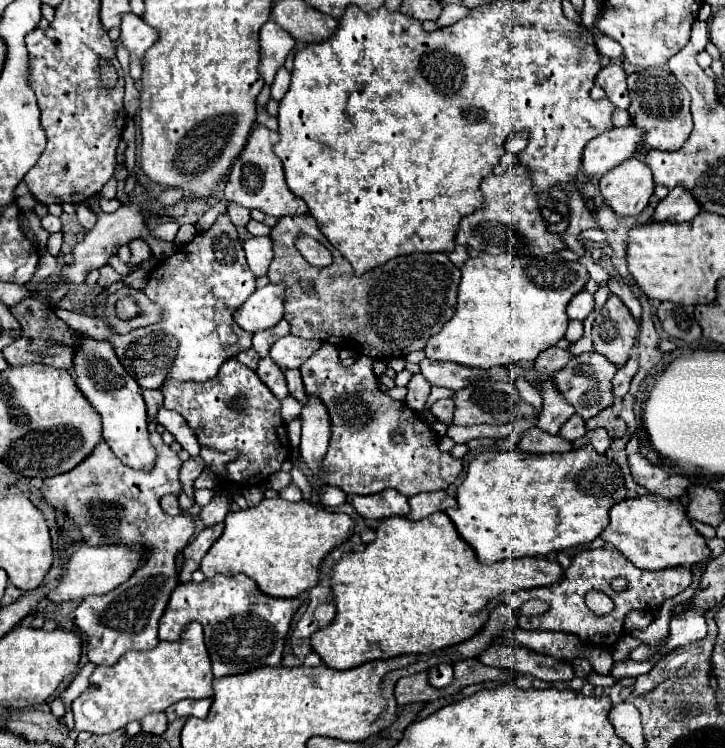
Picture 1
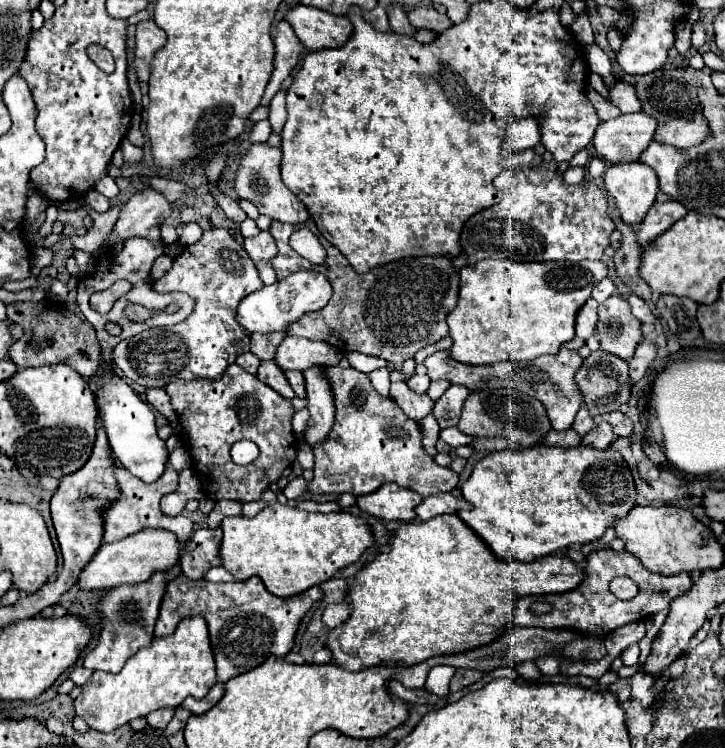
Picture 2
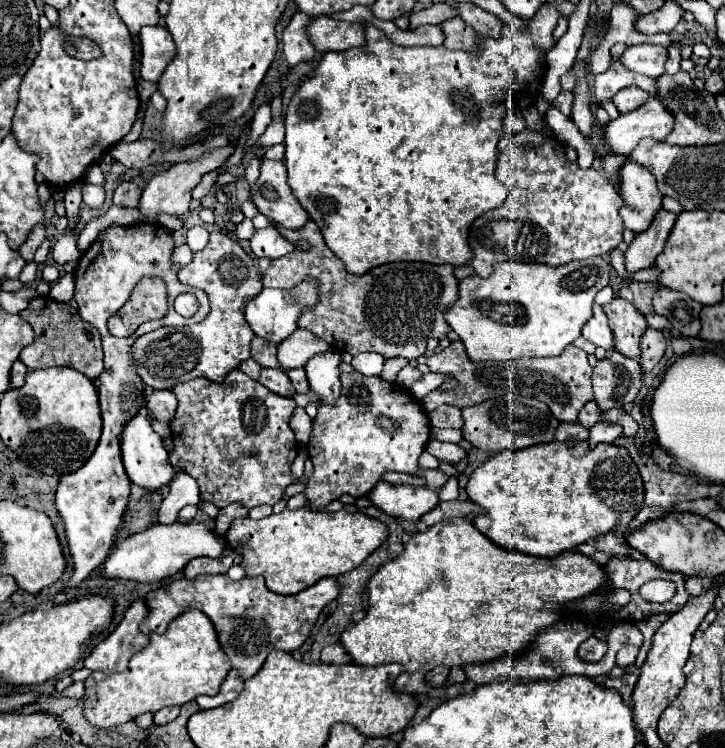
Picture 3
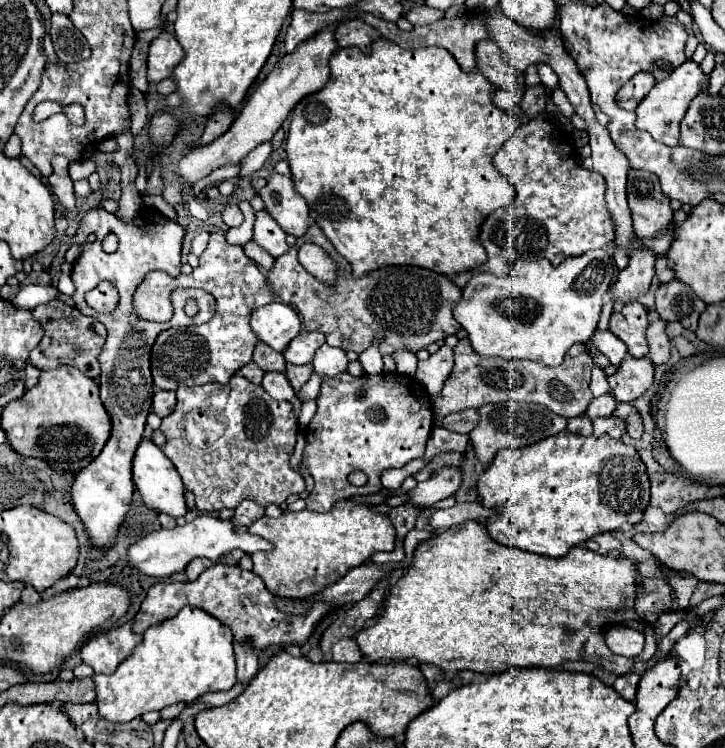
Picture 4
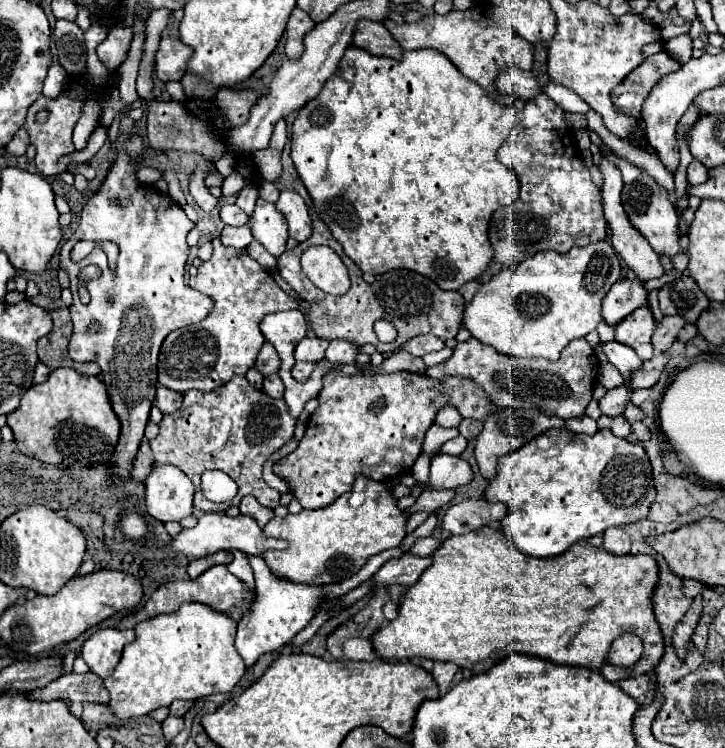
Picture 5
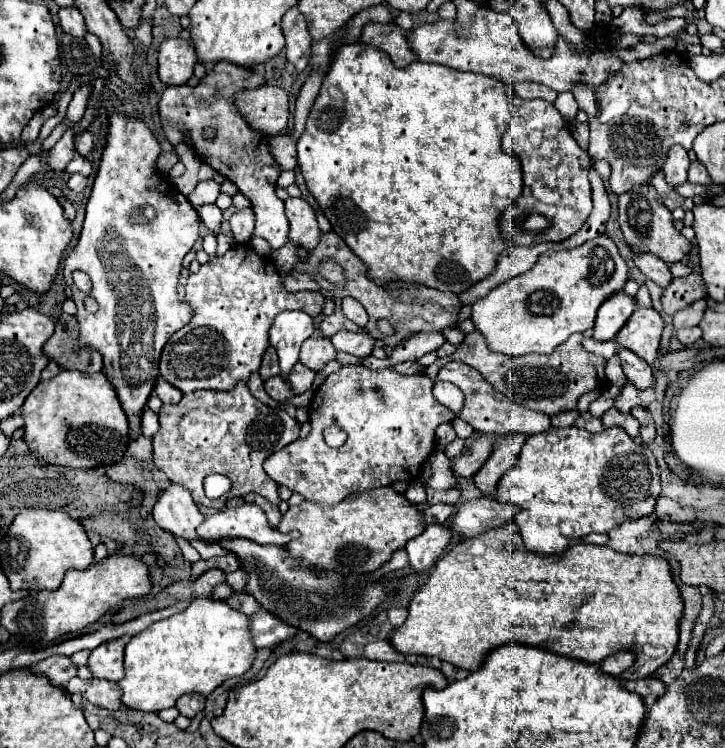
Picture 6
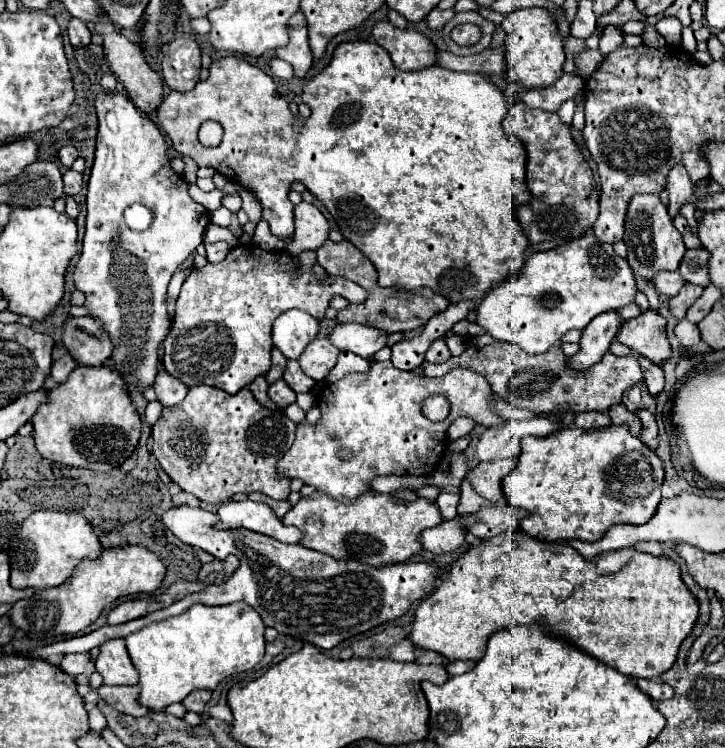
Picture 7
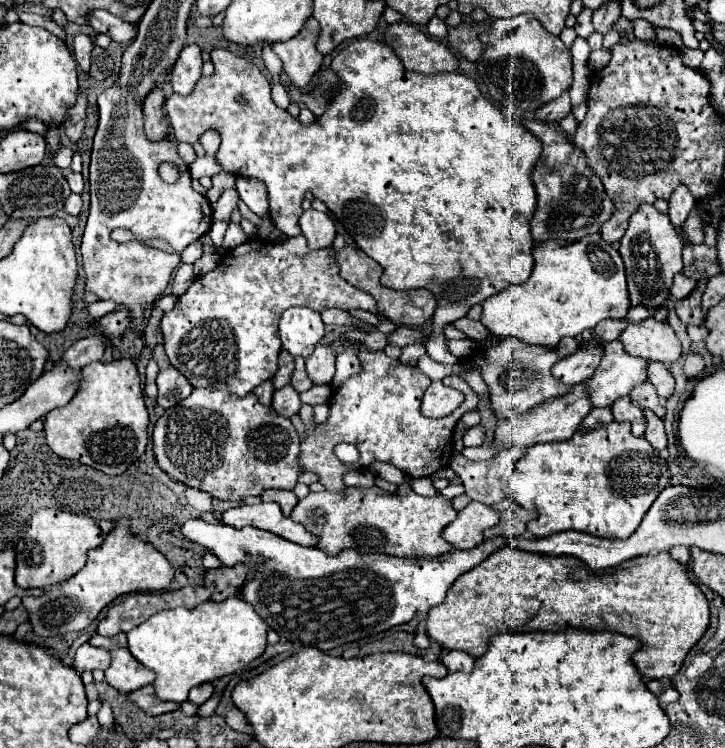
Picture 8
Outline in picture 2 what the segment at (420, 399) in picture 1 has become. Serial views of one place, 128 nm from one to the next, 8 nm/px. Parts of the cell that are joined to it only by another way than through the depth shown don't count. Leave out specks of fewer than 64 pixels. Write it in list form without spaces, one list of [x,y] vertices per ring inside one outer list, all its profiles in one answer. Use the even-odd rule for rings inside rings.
[[[412,376],[410,380],[406,380],[406,384],[408,384],[408,388],[412,390],[412,392],[416,392],[416,394],[426,394],[428,392],[428,386],[430,386],[430,378],[428,376]]]

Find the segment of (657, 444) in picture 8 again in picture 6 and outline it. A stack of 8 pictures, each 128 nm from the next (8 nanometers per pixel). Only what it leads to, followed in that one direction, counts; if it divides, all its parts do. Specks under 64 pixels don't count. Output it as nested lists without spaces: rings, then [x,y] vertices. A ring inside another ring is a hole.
[[[636,406],[632,408],[630,412],[638,422],[640,422],[640,438],[644,444],[650,444],[654,438],[656,438],[656,432],[654,432],[654,420],[652,420],[652,414],[642,408],[642,406]]]

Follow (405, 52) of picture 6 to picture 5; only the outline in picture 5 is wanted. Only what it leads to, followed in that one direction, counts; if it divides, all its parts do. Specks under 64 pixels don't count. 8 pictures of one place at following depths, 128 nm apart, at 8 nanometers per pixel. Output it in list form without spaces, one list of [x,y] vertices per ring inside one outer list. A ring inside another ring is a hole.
[[[360,20],[354,30],[354,46],[370,52],[372,56],[390,56],[396,60],[402,58],[400,44],[388,34],[388,30],[380,22]]]

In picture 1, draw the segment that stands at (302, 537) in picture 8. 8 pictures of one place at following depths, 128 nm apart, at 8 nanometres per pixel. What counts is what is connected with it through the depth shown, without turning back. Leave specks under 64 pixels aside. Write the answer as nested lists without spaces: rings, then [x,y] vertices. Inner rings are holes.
[[[82,544],[68,560],[68,568],[64,570],[62,578],[58,580],[56,588],[50,590],[46,594],[46,598],[50,602],[66,602],[66,600],[78,600],[78,598],[86,598],[92,594],[108,594],[110,590],[114,590],[116,586],[120,586],[120,582],[124,582],[124,578],[128,578],[132,574],[132,570],[136,570],[136,566],[140,566],[140,550],[128,550],[126,546],[88,546]]]

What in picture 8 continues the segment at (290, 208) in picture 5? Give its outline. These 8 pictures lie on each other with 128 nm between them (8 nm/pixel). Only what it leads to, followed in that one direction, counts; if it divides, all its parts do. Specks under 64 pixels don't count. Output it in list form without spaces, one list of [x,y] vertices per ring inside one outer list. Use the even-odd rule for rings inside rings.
[[[306,210],[300,216],[300,228],[308,240],[308,246],[326,246],[328,248],[336,236],[334,222],[328,218],[328,214],[318,212],[318,210]]]

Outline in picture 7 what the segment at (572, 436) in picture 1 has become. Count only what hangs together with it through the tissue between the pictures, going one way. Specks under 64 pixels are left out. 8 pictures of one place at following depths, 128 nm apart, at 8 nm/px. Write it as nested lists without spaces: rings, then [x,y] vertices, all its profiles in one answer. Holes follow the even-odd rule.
[[[636,384],[636,386],[628,388],[628,390],[624,392],[624,396],[622,396],[622,404],[624,404],[630,412],[634,412],[634,410],[638,410],[638,408],[646,408],[646,410],[654,410],[654,408],[656,408],[654,398],[650,396],[650,392],[646,390],[644,384]]]

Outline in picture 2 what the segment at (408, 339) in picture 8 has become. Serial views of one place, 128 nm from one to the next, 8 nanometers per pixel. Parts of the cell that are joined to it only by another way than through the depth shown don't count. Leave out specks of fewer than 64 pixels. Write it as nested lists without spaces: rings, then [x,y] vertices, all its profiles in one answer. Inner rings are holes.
[[[312,366],[304,372],[306,378],[306,400],[310,412],[310,424],[306,428],[304,440],[308,446],[322,444],[332,426],[334,426],[334,404],[332,390],[328,390],[328,382],[324,382],[324,374],[320,374],[320,366]]]

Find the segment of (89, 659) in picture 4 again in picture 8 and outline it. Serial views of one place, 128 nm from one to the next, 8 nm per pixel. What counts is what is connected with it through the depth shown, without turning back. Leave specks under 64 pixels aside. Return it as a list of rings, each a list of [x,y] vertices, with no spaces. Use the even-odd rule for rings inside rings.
[[[116,648],[110,654],[112,654],[112,662],[104,674],[106,674],[106,682],[118,692],[126,694],[128,690],[138,690],[140,686],[152,682],[154,674],[134,660],[128,648]]]

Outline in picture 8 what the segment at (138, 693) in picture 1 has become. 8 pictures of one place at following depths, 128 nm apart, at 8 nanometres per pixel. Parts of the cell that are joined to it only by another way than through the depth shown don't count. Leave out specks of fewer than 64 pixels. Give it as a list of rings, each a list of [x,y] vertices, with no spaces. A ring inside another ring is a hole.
[[[232,596],[224,602],[204,602],[196,608],[174,608],[174,610],[162,610],[154,616],[150,616],[144,624],[136,626],[128,632],[128,650],[132,656],[144,664],[148,670],[156,674],[152,686],[156,688],[158,700],[170,700],[170,702],[184,702],[188,698],[190,688],[214,682],[226,674],[232,674],[236,670],[246,668],[252,660],[262,656],[266,648],[266,630],[268,624],[248,606],[248,602]]]

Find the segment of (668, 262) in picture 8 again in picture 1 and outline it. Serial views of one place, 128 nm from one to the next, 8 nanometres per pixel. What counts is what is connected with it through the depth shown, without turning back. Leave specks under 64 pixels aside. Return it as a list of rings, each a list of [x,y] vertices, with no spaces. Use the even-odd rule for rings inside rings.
[[[628,158],[600,178],[600,194],[618,216],[638,216],[654,194],[652,170],[640,158]]]

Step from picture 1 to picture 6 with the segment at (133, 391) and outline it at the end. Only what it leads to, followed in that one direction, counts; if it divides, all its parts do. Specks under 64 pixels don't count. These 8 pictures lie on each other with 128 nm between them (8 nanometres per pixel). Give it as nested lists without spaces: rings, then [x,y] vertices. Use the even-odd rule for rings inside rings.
[[[172,482],[172,486],[158,494],[152,516],[160,528],[186,540],[194,540],[196,528],[200,522],[204,522],[204,516],[192,500],[192,494],[178,482]]]

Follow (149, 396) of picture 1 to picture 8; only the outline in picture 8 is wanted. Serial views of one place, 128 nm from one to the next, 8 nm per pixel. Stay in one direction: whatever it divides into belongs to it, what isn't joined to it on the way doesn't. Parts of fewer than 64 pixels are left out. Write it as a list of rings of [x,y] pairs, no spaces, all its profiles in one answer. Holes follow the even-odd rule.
[[[172,366],[158,372],[156,386],[158,386],[158,406],[164,410],[176,406],[184,398],[188,398],[194,390],[192,384]]]

